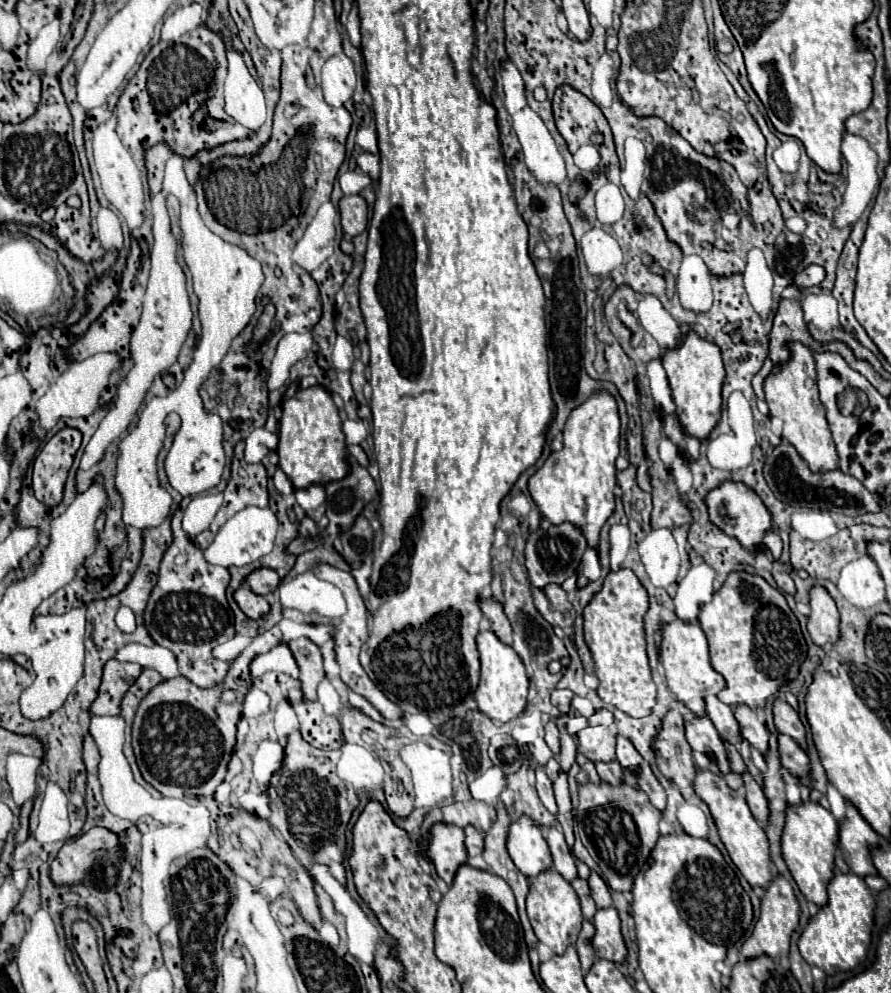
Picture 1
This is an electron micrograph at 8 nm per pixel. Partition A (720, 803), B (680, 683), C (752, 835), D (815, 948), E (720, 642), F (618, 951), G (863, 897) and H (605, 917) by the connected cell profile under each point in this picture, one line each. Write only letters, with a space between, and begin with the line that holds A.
A C
B
D G
E
F H

